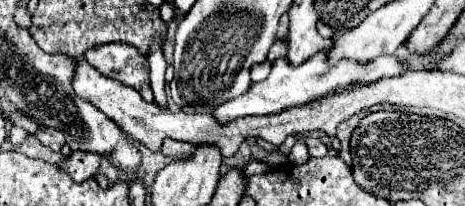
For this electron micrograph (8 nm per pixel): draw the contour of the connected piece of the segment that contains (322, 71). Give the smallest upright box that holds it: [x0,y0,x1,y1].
[213,51,409,125]

